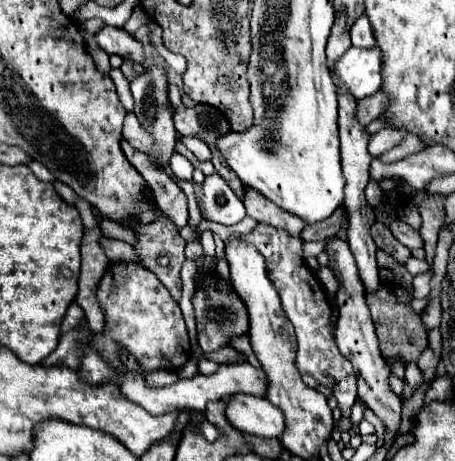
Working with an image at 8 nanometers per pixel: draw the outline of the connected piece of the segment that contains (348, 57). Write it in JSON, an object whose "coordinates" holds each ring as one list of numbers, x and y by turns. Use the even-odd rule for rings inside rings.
{"coordinates":[[348,48,340,60,332,66,332,82,344,86,348,94,356,100,372,96,380,90,382,84,382,54,378,48]]}

